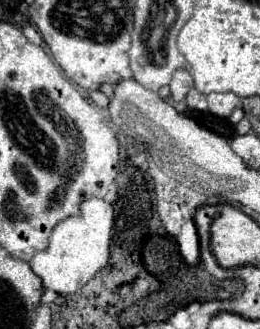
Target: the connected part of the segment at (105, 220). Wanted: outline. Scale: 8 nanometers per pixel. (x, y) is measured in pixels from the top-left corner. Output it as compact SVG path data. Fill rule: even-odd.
M88 199L82 203L82 217L68 217L66 221L58 223L52 231L52 237L50 237L50 245L46 251L40 251L34 255L34 259L30 261L30 267L32 271L42 279L44 287L46 289L52 289L56 293L76 293L80 291L98 271L102 271L108 260L110 259L110 243L113 235L114 228L114 211L112 211L112 205L106 203L104 199Z

